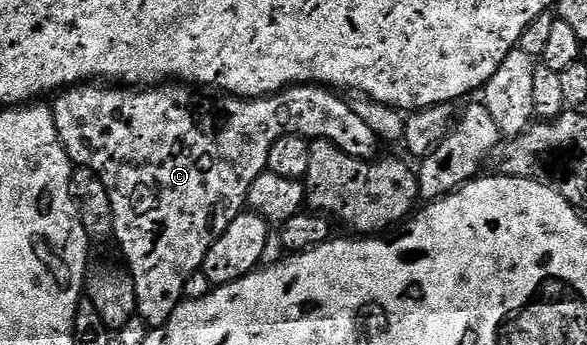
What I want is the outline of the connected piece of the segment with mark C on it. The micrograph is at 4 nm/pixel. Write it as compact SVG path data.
M83 83L61 90L53 98L55 101L52 101L56 131L64 151L75 166L91 169L104 183L104 187L108 191L108 199L112 199L113 240L118 241L119 247L122 248L122 253L126 256L127 261L125 264L135 281L136 299L138 300L137 316L145 319L147 325L151 327L168 323L172 311L176 311L176 307L184 300L184 283L188 283L188 279L192 279L192 275L201 270L212 243L216 243L216 239L220 239L220 235L224 235L224 231L228 231L228 223L232 223L232 219L236 219L236 215L247 208L248 191L254 180L262 173L267 172L268 151L272 151L272 143L276 143L276 139L280 139L285 133L298 133L309 142L327 141L332 143L336 147L340 147L340 151L344 151L348 156L358 157L362 161L379 156L380 142L376 131L372 131L372 127L367 127L361 121L360 115L356 115L356 111L350 109L350 101L347 98L342 98L345 96L321 85L291 85L288 89L271 93L269 97L255 97L253 99L222 95L219 96L219 101L194 101L193 91L195 92L186 83L158 83L153 87L139 88L137 91L130 87L111 87L106 83Z

